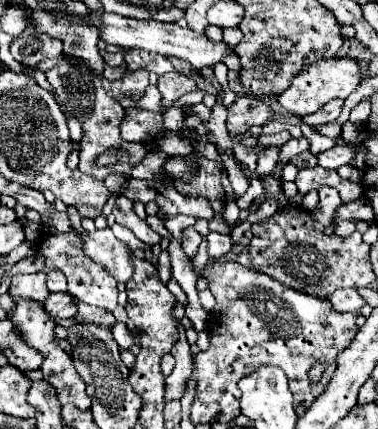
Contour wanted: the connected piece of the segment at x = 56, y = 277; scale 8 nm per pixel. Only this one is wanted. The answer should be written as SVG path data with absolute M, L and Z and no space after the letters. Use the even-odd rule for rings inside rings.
M58 269L48 271L48 289L52 293L58 293L58 291L64 293L66 291L66 275L62 271L58 271Z

